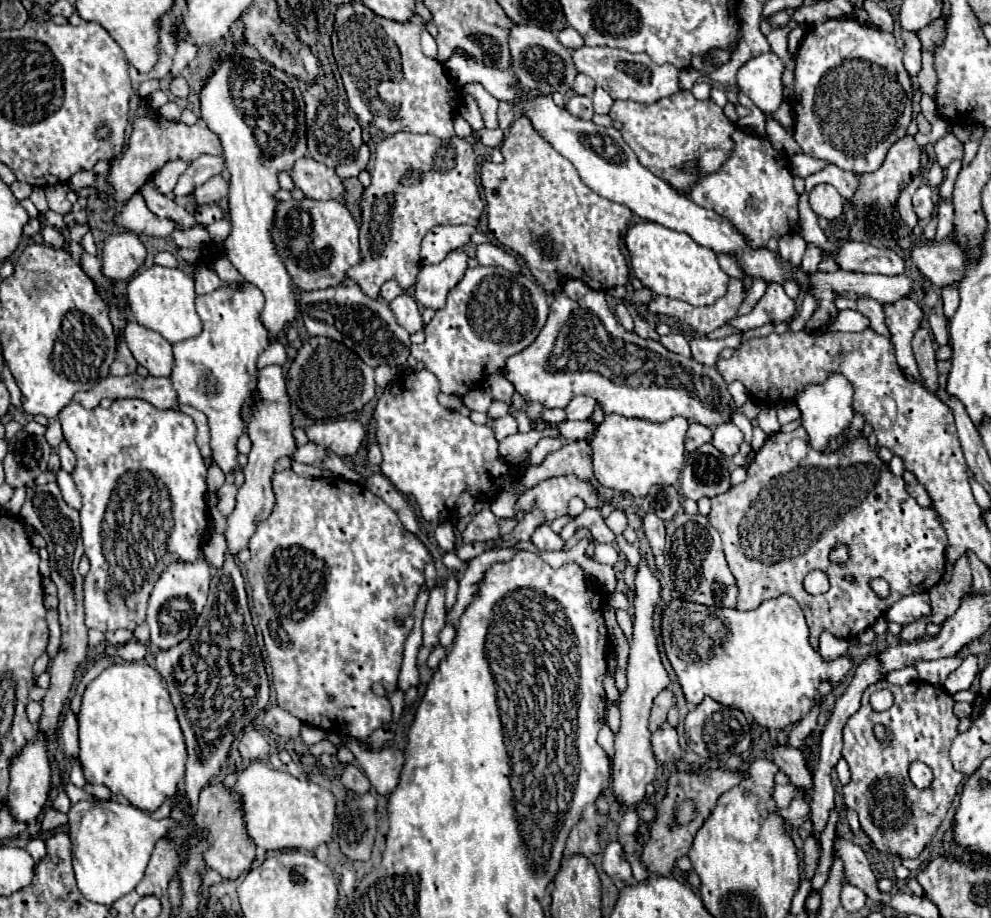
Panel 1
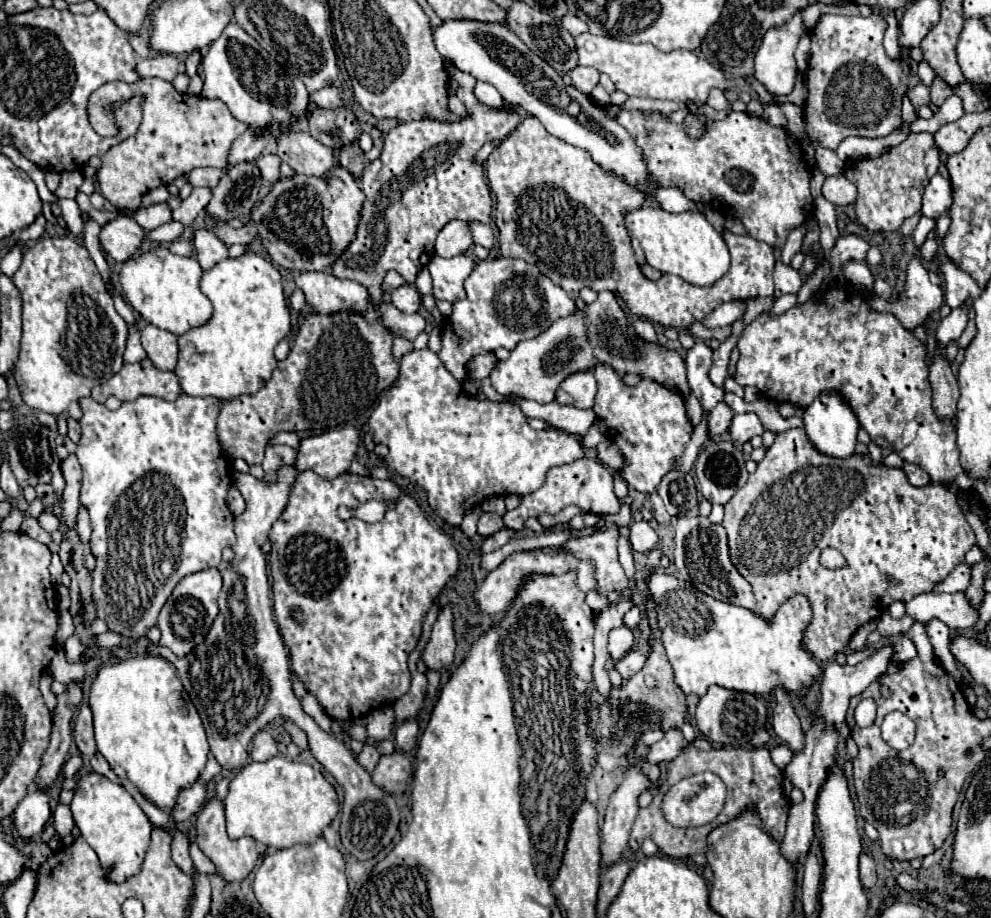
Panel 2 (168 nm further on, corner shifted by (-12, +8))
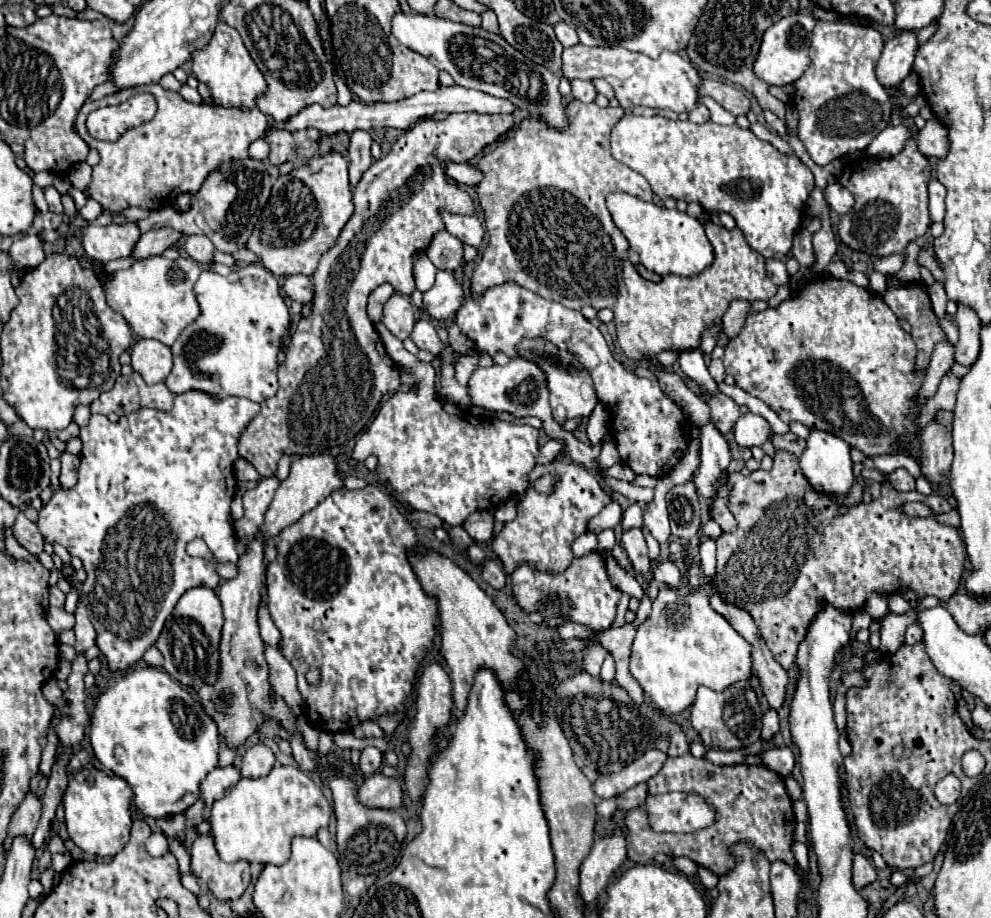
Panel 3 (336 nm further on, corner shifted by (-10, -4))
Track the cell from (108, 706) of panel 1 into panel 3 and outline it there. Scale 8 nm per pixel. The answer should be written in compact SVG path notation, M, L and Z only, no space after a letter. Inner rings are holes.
M152 666L122 674L114 686L98 698L92 710L90 740L100 764L130 784L136 808L150 818L183 814L200 798L200 784L218 764L218 746L222 742L216 722L204 712L202 704L174 682L164 668Z

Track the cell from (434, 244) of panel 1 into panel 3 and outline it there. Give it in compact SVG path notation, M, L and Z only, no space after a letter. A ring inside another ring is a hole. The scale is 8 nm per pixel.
M446 230L436 232L430 246L426 248L428 258L434 262L438 270L456 270L464 260L462 252L462 242L450 236Z

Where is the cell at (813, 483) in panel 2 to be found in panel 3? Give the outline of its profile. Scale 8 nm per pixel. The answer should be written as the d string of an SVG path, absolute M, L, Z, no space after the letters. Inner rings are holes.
M782 450L776 452L774 466L768 472L756 470L750 476L742 476L740 472L728 474L728 490L728 508L738 520L738 532L722 534L716 540L716 592L720 592L724 602L744 608L754 618L762 640L784 670L798 670L794 656L802 636L806 636L810 616L818 612L818 596L830 600L830 604L838 604L838 608L846 608L846 612L854 612L856 608L862 610L870 592L890 596L900 588L910 588L920 598L936 596L946 602L960 586L966 552L962 552L958 530L936 520L938 514L952 510L948 500L938 494L926 496L916 490L902 494L886 482L878 500L870 504L862 502L858 508L846 510L840 502L814 492L798 468L798 458ZM912 500L924 502L932 514L928 518L910 518L902 514L898 508Z

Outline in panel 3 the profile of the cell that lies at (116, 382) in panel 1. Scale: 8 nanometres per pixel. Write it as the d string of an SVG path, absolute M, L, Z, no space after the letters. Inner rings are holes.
M140 374L120 376L112 390L102 392L98 400L90 404L92 414L110 414L116 412L118 416L128 416L132 410L138 408L156 408L156 410L170 410L174 394L166 388L164 382L148 386Z

